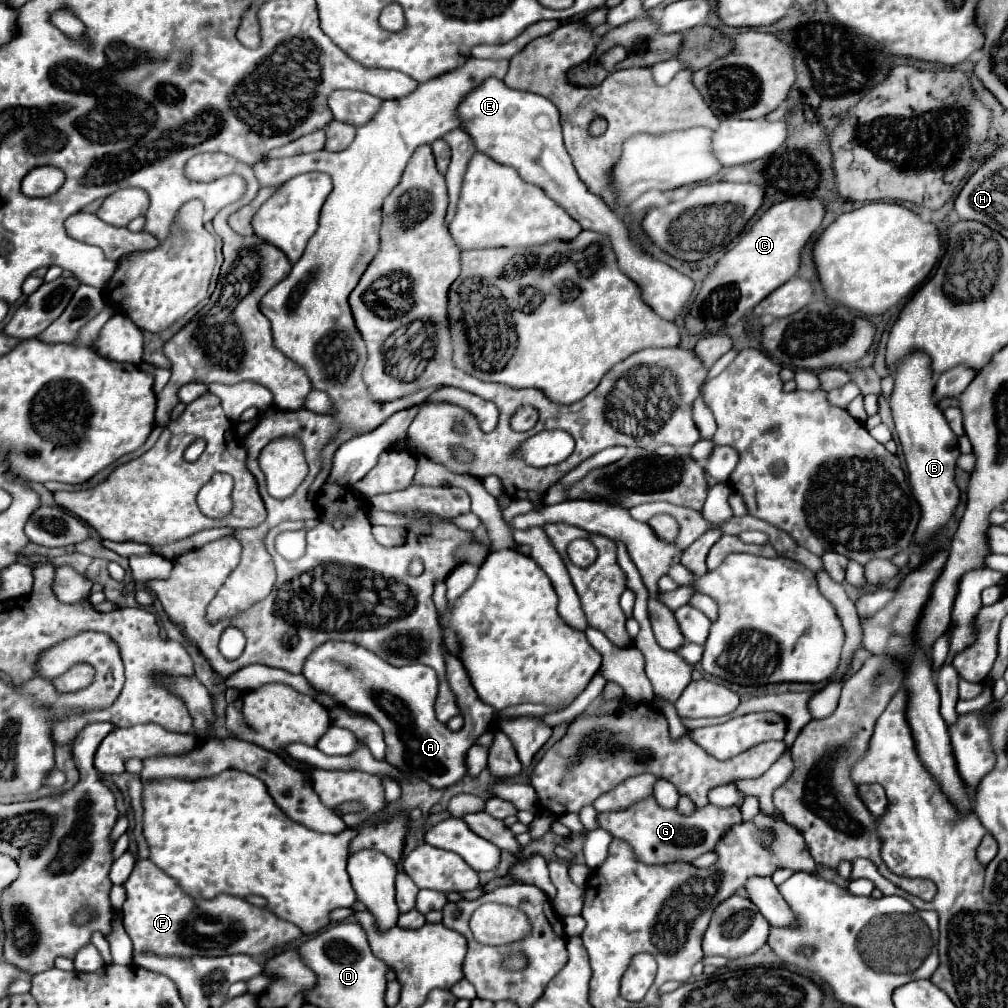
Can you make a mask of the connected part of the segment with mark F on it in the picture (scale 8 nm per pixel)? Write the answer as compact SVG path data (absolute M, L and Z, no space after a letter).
M139 859L135 863L133 873L125 881L125 891L127 891L127 901L123 905L123 925L133 941L133 951L153 951L161 955L175 955L175 957L193 957L193 955L233 955L233 953L245 953L251 957L257 957L261 953L267 953L275 947L283 947L285 943L301 937L301 929L297 925L277 917L269 909L249 905L245 899L235 897L235 895L217 895L213 899L193 899L183 889L179 883L169 877L165 871L161 871L153 861L149 859Z

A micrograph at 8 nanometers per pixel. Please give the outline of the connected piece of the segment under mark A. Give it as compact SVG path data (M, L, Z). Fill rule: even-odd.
M327 641L311 653L303 667L303 675L315 691L329 695L337 705L369 715L383 729L383 735L387 737L385 759L391 765L397 765L397 769L427 781L435 789L445 789L463 779L467 771L465 751L481 733L491 729L497 719L497 711L477 697L463 663L453 661L449 653L445 653L445 657L447 679L465 719L463 729L455 732L436 719L438 677L433 669L421 663L393 667L355 643Z

